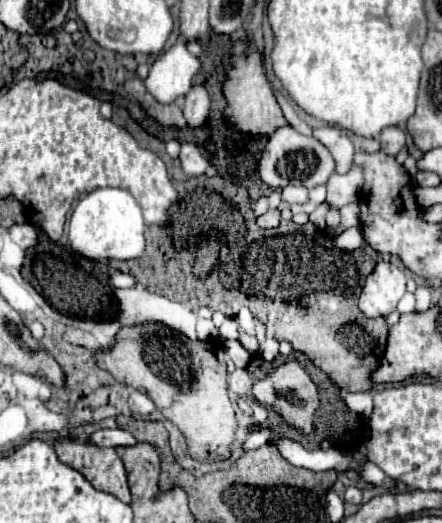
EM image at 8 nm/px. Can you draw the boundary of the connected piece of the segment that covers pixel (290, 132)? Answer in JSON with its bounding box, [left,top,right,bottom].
[258,126,334,188]

